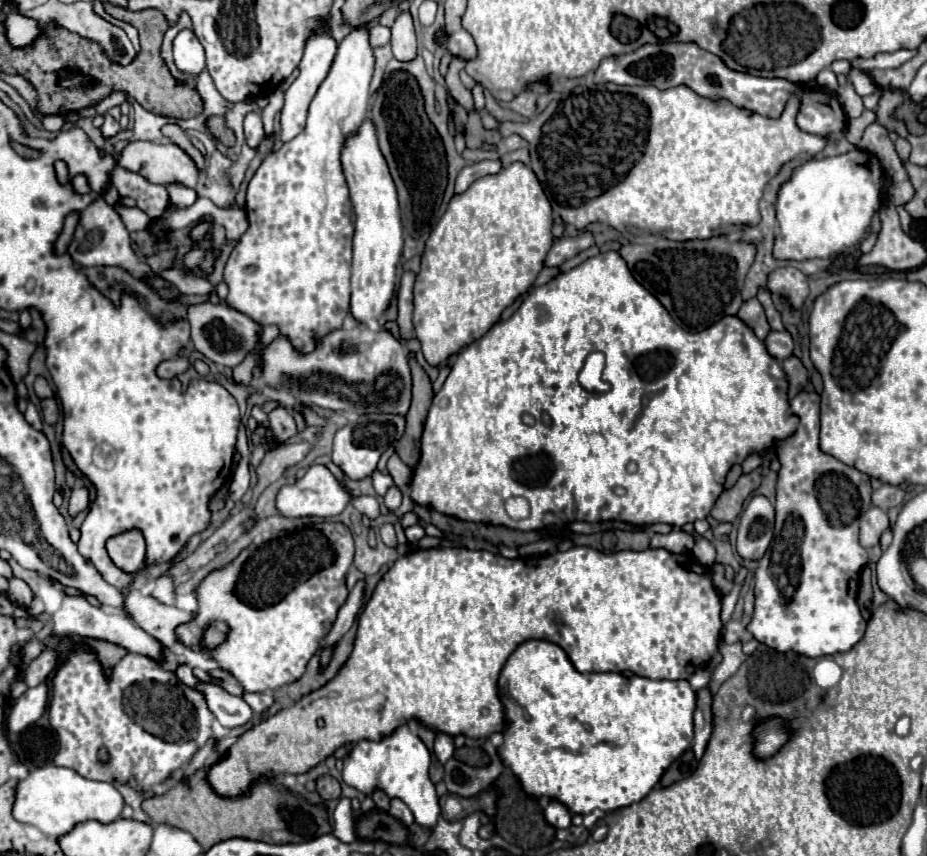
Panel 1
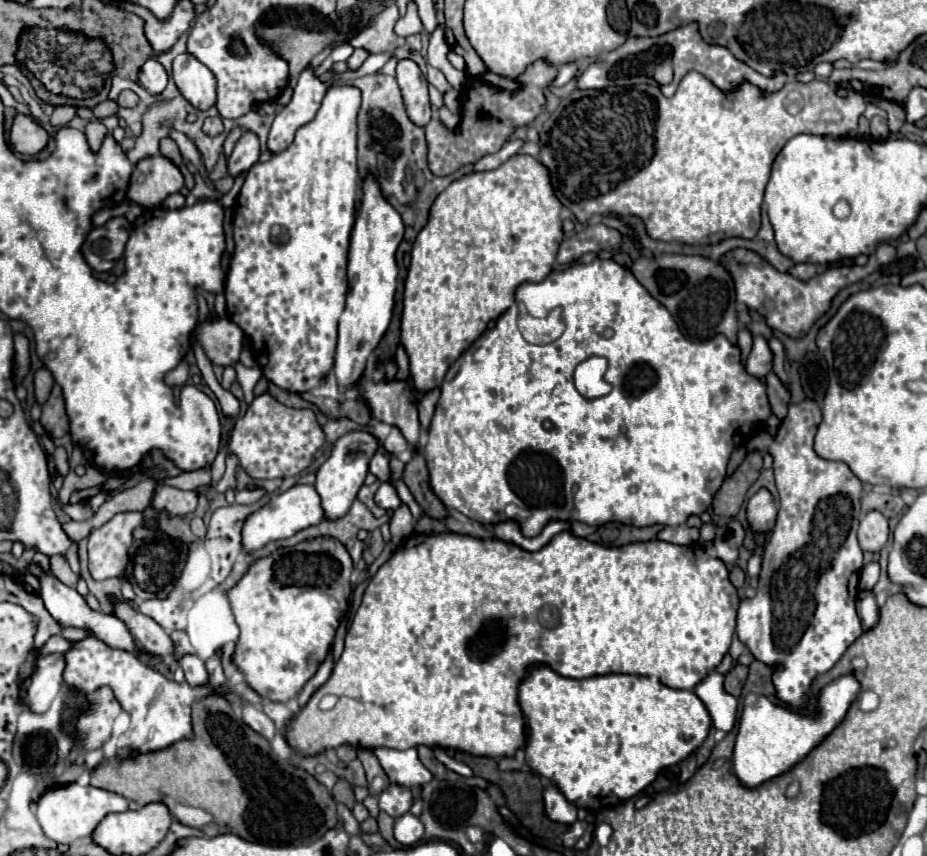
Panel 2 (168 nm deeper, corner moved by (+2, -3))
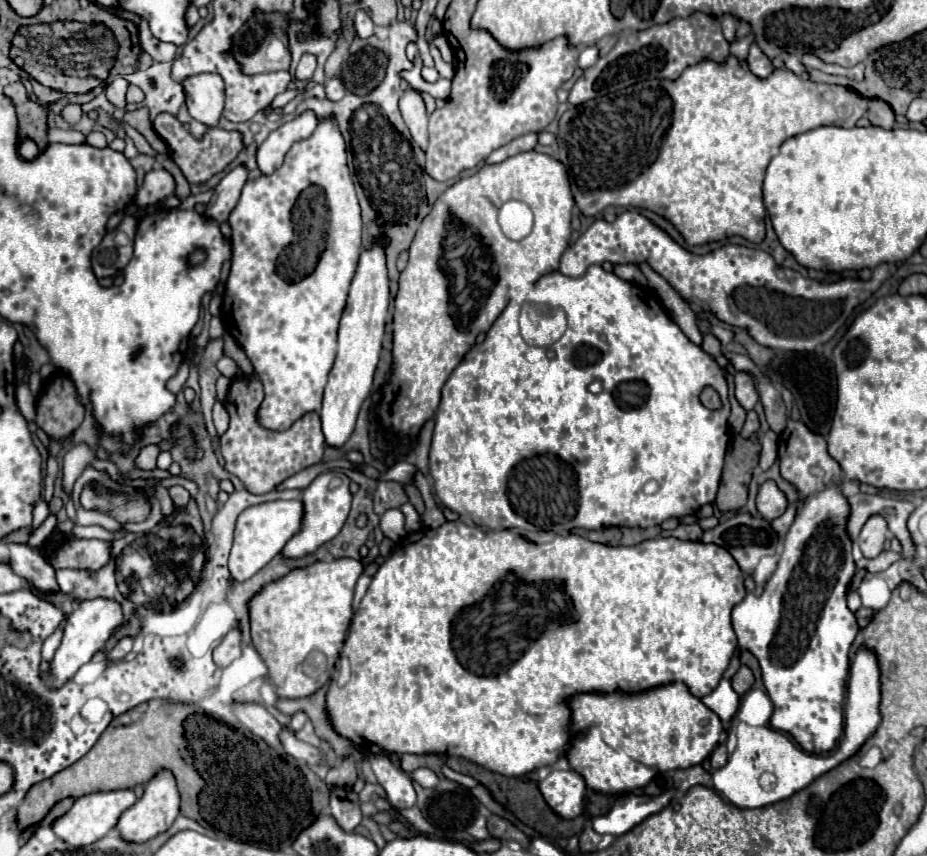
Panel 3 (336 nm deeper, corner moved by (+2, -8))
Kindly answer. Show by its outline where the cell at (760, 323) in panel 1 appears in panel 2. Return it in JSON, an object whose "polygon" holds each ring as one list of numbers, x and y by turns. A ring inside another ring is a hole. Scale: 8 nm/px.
{"polygon":[[741,327,739,333,737,333,737,345,739,345,739,349,741,349,743,359,745,359,747,353,751,351,751,343,753,343,753,335,751,335,751,331,747,331,745,327]]}

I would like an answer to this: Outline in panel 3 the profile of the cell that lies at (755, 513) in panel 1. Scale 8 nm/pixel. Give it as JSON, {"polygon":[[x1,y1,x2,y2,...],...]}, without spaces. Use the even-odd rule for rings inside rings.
{"polygon":[[767,480,757,494,757,510,763,518,775,520,787,510,787,496,777,488,773,480]]}

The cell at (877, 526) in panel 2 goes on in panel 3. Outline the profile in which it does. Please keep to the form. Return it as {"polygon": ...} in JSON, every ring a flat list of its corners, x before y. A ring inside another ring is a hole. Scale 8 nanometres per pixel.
{"polygon":[[871,516,859,538,857,538,857,544,863,552,865,558,877,558,881,552,883,552,883,544,885,544,885,536,887,536,887,522,883,516]]}

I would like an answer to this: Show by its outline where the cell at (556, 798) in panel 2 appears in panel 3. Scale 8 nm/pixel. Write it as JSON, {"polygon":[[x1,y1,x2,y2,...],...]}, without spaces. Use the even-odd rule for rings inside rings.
{"polygon":[[553,770,539,782,545,802,563,818,575,818,583,812,587,802,587,786,575,770]]}

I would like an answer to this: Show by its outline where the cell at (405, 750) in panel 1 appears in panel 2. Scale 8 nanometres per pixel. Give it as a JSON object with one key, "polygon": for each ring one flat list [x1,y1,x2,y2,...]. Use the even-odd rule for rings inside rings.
{"polygon":[[377,747,373,749,373,755,379,759,383,771,387,773,389,781,393,785,405,787,413,793,413,805,411,805,411,815,419,817,423,809,423,785,433,779,433,775,423,767,423,763,417,757,417,749,411,747,407,751,399,749,385,749]]}

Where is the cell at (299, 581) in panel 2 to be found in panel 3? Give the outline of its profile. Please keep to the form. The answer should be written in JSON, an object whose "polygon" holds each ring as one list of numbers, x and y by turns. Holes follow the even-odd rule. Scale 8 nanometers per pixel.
{"polygon":[[343,558,343,560,331,560,331,562,315,562,307,568,299,568,299,570,293,570,289,572,285,578,277,580,277,582,271,582,269,586,265,586,253,600,251,600,251,636,253,636,253,644,257,648,257,652,261,654,261,658,265,660,267,668,269,668,269,680,279,688,279,696,281,698,307,698,307,696,313,696,319,688,323,688,329,680,331,680,331,672,333,672,333,666,339,658,339,652,343,648,343,642,345,642,345,634,347,634,347,628,351,624,351,618,353,618,353,590,355,590,355,582,357,578,363,574,363,562,361,560,353,560,353,558]]}

